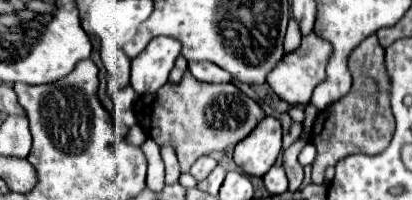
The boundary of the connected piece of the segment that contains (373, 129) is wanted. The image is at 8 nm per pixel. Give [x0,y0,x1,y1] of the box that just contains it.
[309,35,395,183]

